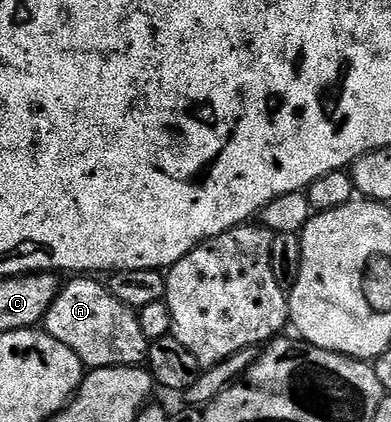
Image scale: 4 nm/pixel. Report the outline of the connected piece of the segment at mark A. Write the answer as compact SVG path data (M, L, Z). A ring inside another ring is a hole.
M72 278L61 287L56 301L44 315L43 331L52 335L62 346L70 346L83 362L85 369L131 368L147 361L150 341L142 334L139 315L127 308L96 278Z

